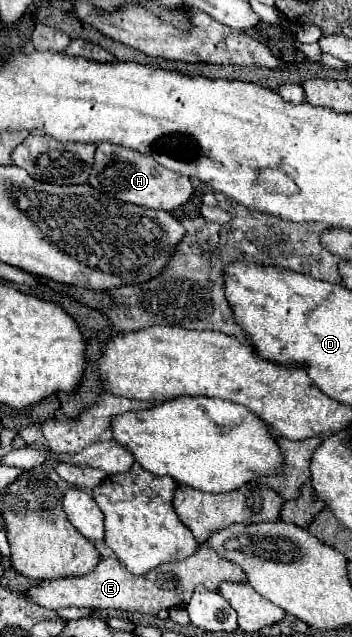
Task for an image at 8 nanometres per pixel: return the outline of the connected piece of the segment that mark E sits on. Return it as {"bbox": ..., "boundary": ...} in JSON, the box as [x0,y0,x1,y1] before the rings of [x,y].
{"bbox":[26,543,246,615],"boundary":[[[204,543],[198,549],[180,561],[162,563],[152,569],[148,575],[132,575],[120,565],[114,557],[100,557],[98,565],[86,575],[72,575],[62,579],[44,579],[38,585],[32,585],[26,591],[26,599],[34,605],[46,609],[62,607],[98,607],[98,609],[122,609],[122,611],[140,611],[156,615],[160,609],[186,607],[196,585],[204,585],[208,591],[218,591],[222,581],[246,581],[246,575],[240,567],[218,557]]]}

